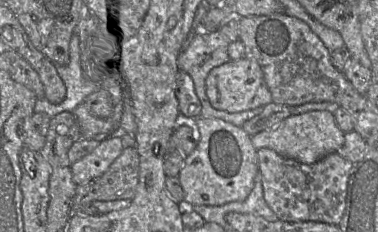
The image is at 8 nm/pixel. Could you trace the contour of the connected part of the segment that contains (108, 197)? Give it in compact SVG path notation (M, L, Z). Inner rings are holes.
M124 148L104 174L76 187L71 212L76 213L93 201L131 201L136 194L139 169L137 148Z

